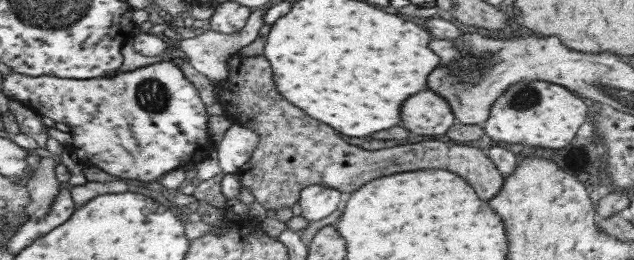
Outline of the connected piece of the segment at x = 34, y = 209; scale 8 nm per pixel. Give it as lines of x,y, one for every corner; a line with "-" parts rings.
40,157
40,165
25,181
32,196
32,201
26,208
29,220
46,217
52,209
56,196
64,188
64,184
55,178
55,166
54,158

